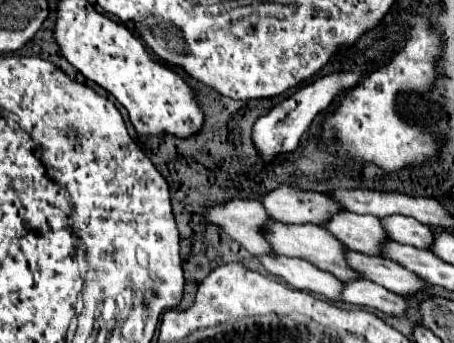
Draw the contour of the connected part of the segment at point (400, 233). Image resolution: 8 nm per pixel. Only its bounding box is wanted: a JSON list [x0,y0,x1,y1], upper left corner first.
[382,215,434,249]

